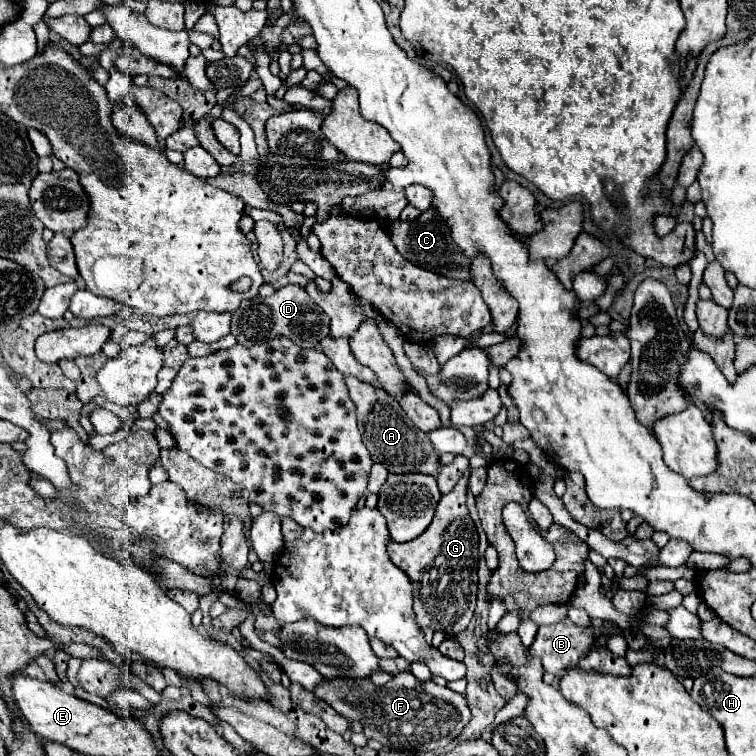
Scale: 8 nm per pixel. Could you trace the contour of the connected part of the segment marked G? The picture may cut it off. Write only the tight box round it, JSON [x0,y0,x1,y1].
[387,471,477,637]

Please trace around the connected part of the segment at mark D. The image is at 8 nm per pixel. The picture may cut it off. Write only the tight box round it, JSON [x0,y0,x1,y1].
[231,285,329,347]

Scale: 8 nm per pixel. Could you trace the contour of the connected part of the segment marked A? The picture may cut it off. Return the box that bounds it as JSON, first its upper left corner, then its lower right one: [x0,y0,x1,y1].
[345,377,439,475]

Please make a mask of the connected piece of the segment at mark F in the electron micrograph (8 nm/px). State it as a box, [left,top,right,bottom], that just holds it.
[313,673,471,751]

